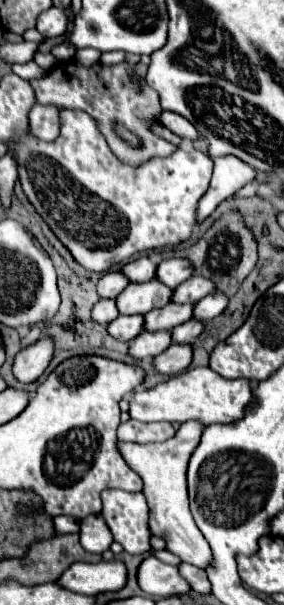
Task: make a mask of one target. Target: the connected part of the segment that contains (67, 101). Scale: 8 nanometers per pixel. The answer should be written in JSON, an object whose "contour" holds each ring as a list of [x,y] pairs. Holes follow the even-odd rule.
{"contour":[[[70,60],[70,62],[56,64],[48,72],[46,78],[32,80],[30,84],[36,92],[38,104],[56,104],[62,110],[66,110],[66,108],[84,110],[92,118],[96,118],[100,132],[106,136],[112,152],[126,164],[130,162],[132,166],[138,166],[140,162],[146,162],[148,158],[156,156],[156,154],[166,156],[166,154],[172,154],[176,150],[174,144],[166,142],[164,138],[160,138],[160,136],[156,136],[148,130],[148,124],[158,120],[162,108],[160,108],[160,102],[158,102],[158,94],[154,94],[154,90],[150,90],[144,82],[142,82],[142,88],[138,88],[134,82],[130,82],[130,66],[124,66],[124,64],[116,64],[116,66],[94,64],[92,68],[84,68],[76,60]],[[118,126],[136,134],[138,146],[132,146],[128,140],[118,136],[116,134]]]}

